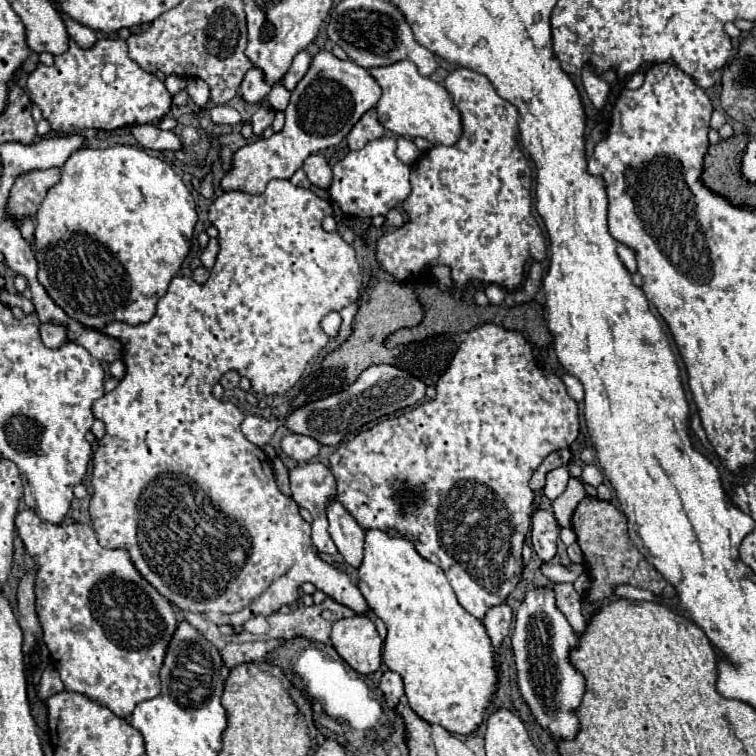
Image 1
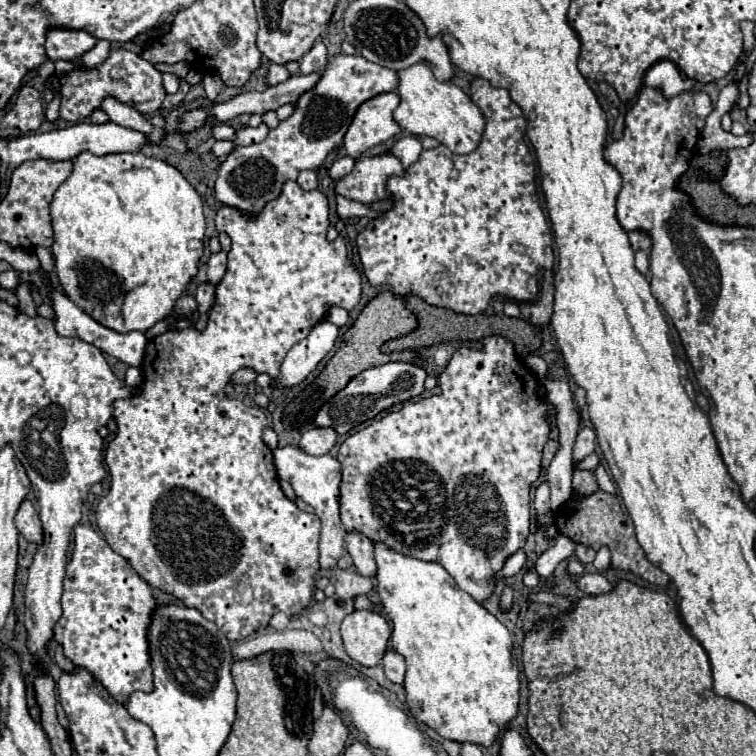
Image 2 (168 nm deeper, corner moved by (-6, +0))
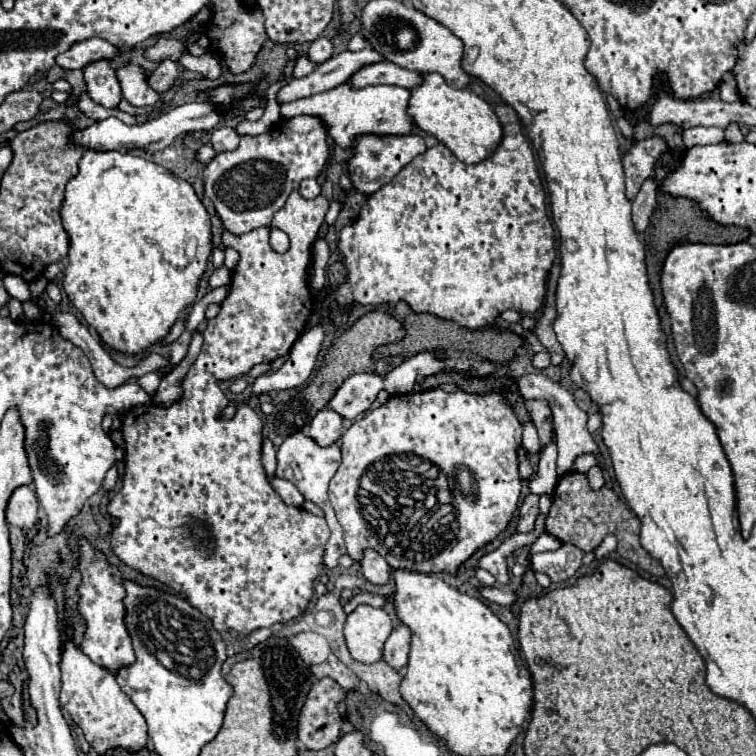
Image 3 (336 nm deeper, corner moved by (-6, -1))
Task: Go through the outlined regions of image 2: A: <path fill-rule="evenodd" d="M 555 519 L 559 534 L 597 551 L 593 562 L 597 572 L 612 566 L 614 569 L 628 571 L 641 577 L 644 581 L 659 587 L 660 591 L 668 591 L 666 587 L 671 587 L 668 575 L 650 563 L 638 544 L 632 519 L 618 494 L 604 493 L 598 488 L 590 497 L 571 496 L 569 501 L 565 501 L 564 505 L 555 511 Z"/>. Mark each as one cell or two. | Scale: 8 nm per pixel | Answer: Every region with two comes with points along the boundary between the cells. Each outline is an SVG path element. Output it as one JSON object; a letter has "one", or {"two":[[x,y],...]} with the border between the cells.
{"A":{"two":[[597,552],[604,546],[609,551],[611,565]]}}

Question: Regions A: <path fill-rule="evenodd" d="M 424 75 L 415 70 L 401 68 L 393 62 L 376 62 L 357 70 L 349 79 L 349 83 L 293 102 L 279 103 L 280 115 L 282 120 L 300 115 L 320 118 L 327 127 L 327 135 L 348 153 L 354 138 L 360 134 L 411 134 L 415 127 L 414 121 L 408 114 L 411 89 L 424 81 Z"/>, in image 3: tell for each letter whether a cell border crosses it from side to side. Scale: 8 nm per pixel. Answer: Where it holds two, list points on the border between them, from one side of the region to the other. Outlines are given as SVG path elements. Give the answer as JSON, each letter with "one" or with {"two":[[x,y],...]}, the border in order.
{"A":{"two":[[348,83],[355,87],[385,83],[410,89]]}}

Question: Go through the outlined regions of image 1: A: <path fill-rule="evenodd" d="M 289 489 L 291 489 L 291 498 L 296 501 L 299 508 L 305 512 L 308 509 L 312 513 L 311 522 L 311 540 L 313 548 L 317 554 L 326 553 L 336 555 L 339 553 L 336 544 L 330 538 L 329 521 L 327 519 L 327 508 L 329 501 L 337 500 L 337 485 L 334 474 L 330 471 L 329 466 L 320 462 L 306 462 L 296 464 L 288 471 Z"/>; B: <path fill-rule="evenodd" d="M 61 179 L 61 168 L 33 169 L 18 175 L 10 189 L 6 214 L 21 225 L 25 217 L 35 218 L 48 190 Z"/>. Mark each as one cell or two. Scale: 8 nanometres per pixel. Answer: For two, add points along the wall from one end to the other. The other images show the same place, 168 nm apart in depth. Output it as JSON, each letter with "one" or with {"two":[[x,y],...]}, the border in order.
{"A":"one","B":"one"}

